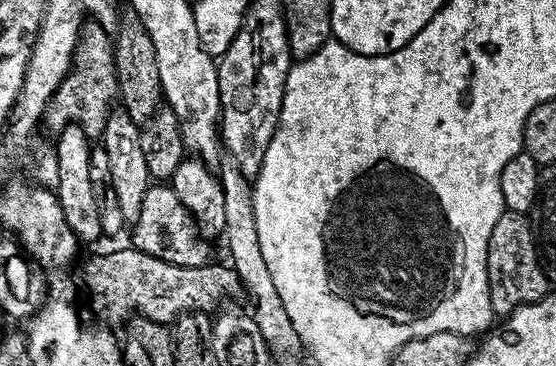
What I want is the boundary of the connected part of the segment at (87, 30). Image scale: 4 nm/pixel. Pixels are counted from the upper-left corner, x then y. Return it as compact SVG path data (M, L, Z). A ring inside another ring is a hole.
M94 22L84 23L79 30L79 43L75 46L73 67L57 86L47 103L45 124L58 130L72 122L78 122L88 138L102 137L107 116L119 95L119 83L115 73L113 40L108 29Z

